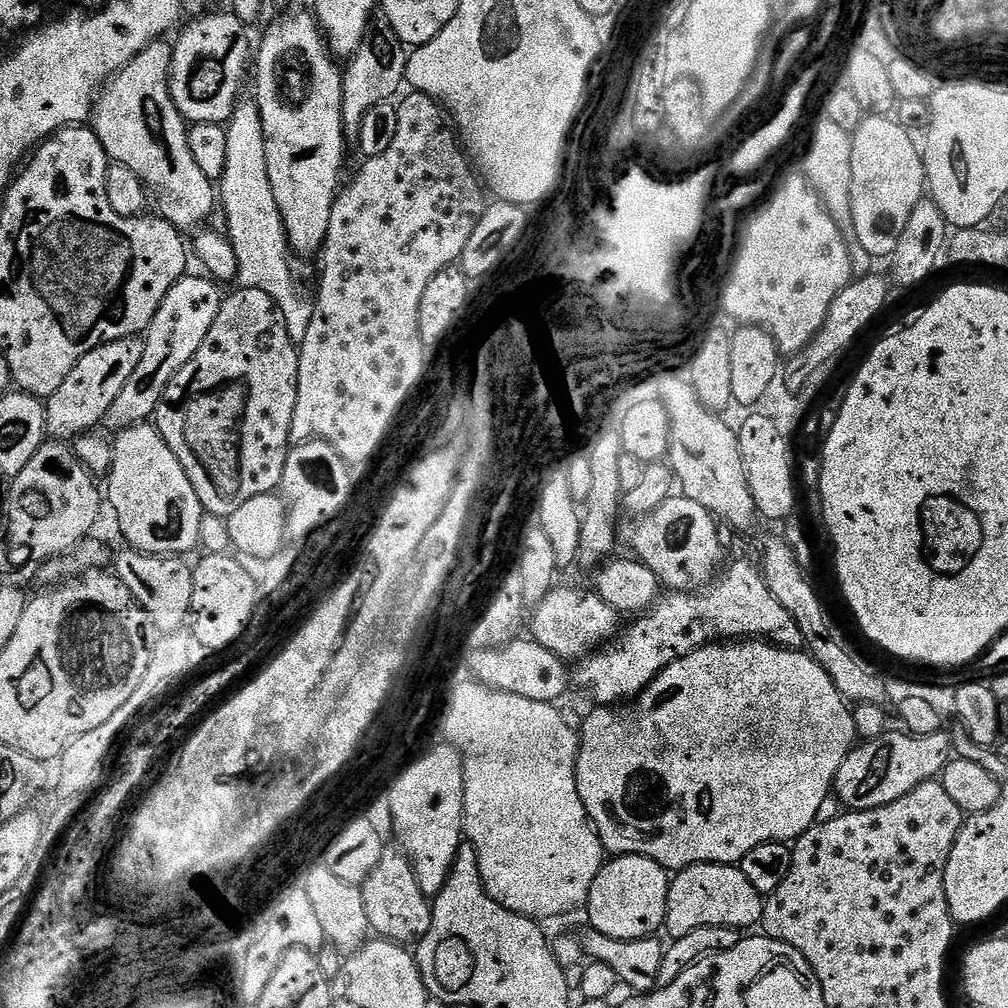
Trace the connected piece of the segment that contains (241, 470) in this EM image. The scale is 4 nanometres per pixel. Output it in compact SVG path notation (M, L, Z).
M240 288L233 296L225 295L221 299L218 318L214 318L214 326L210 326L210 334L206 334L206 342L202 342L202 346L198 346L198 354L194 354L194 358L190 358L190 362L186 362L186 366L182 366L182 370L178 370L174 374L174 378L170 378L156 407L154 423L162 434L166 446L170 446L170 450L174 450L174 458L178 458L178 462L182 462L182 470L186 470L186 478L190 478L190 486L194 486L194 494L198 494L205 513L226 518L230 514L234 514L234 510L238 510L238 506L250 502L250 498L266 496L279 489L282 474L286 470L286 458L292 440L294 406L298 402L299 361L298 346L290 338L290 330L286 330L286 318L279 306L272 301L270 294L253 288Z

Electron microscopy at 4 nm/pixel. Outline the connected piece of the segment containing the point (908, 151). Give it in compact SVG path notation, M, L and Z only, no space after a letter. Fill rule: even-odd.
M872 114L864 118L852 138L852 218L850 227L856 231L859 251L873 258L891 257L900 245L906 222L914 214L914 206L926 196L924 157L918 144L912 141L913 133L895 119L884 114Z

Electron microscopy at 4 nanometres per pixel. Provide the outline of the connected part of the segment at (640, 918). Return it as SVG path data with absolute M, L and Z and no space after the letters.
M616 856L609 859L601 868L598 878L594 878L594 886L590 886L586 913L587 923L594 930L619 940L647 940L657 935L656 931L664 928L666 918L666 902L670 883L669 869L663 868L649 856Z

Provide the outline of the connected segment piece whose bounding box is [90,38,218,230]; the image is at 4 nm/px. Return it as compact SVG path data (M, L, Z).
M161 38L150 42L121 72L100 89L90 117L90 127L102 142L109 161L125 167L133 172L137 181L148 187L152 200L156 203L155 211L169 220L175 228L196 230L212 211L218 208L218 188L202 169L194 162L194 154L190 154L188 142L189 125L180 111L174 106L172 95L168 89L168 75L172 61L172 44Z

